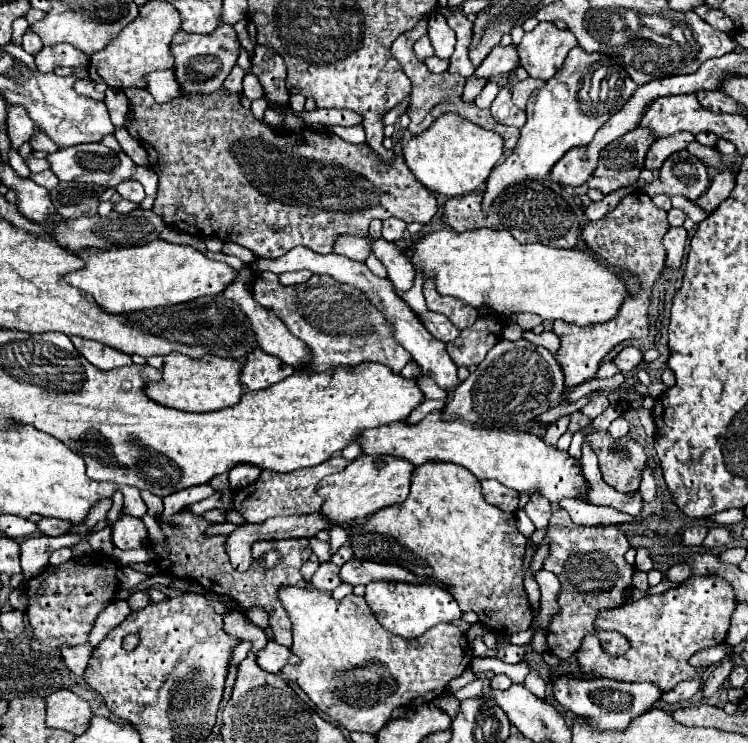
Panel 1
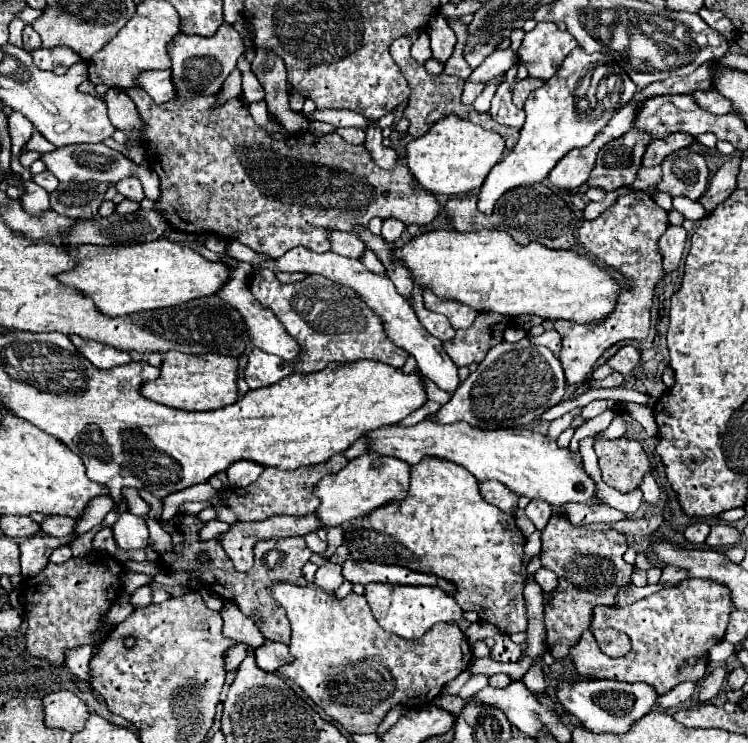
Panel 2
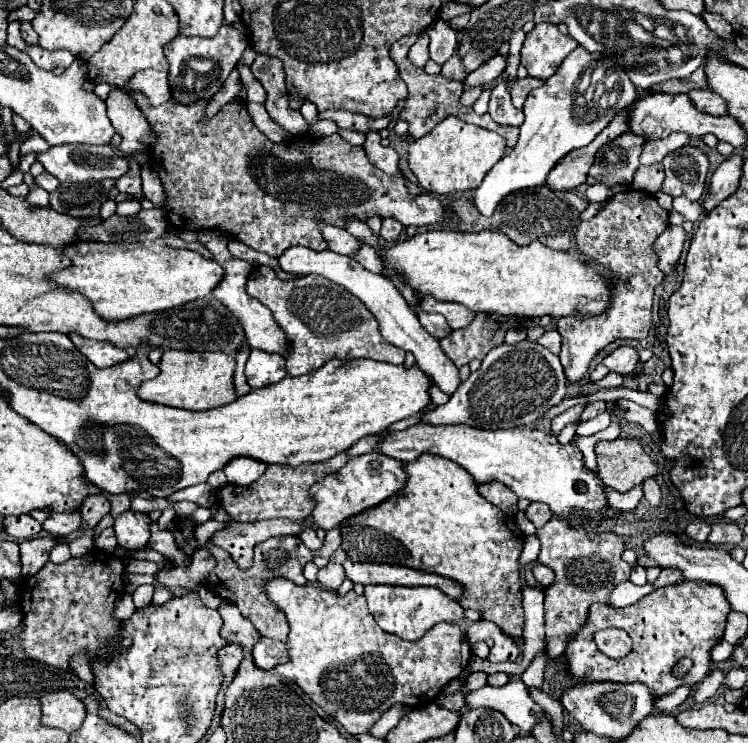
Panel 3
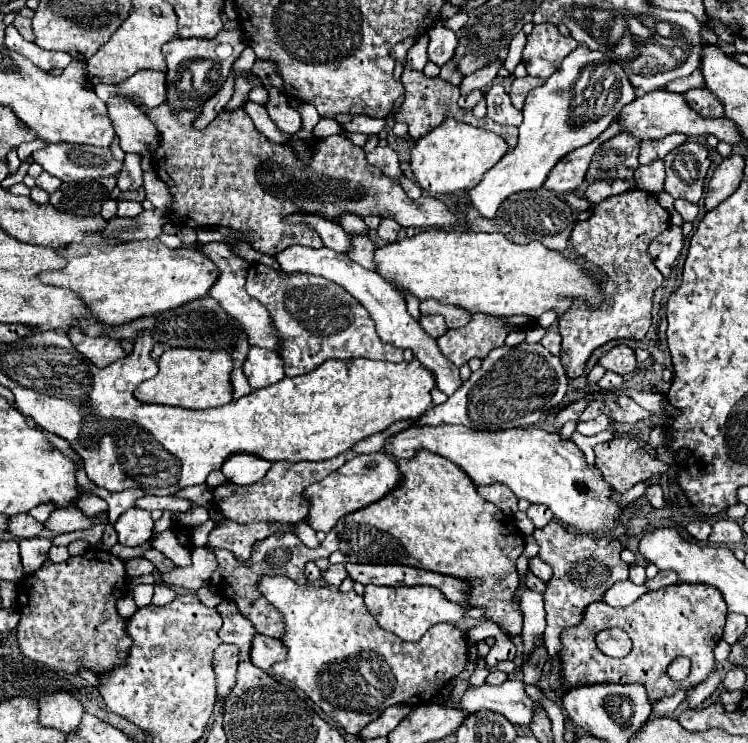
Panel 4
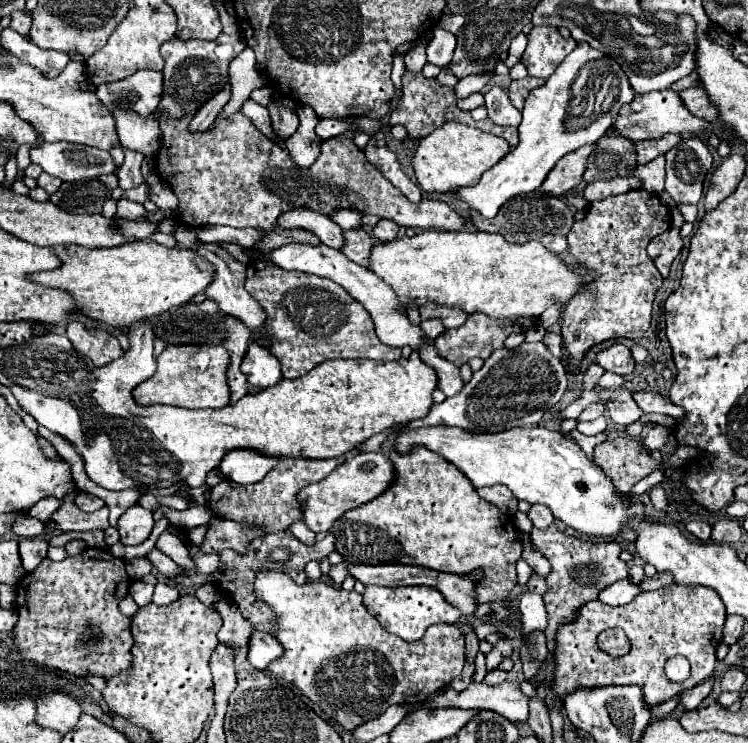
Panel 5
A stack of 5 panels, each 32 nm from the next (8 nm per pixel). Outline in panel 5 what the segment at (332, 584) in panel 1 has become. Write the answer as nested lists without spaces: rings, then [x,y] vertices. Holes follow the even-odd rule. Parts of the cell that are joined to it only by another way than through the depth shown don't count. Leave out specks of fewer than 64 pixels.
[[[342,562],[342,564],[336,564],[336,566],[332,566],[330,568],[330,572],[328,572],[328,580],[332,582],[332,584],[336,584],[336,586],[340,586],[342,582],[344,582],[344,578],[348,576],[348,570],[346,570],[346,562]]]

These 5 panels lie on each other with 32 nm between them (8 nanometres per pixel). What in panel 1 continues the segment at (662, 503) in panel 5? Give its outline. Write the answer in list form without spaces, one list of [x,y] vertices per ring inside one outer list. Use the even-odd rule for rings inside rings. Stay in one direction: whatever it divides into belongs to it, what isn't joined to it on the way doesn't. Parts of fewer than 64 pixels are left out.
[[[646,466],[644,472],[642,472],[642,484],[640,484],[640,494],[642,494],[642,500],[644,502],[652,502],[656,498],[656,482],[654,482],[654,476],[650,474],[652,468]]]

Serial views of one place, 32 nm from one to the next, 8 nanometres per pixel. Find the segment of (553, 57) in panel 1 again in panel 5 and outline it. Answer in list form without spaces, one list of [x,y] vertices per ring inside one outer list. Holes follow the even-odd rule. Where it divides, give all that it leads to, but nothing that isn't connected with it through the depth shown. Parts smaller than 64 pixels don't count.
[[[534,26],[528,34],[522,64],[528,68],[530,76],[546,80],[574,48],[576,40],[564,38],[556,26]]]

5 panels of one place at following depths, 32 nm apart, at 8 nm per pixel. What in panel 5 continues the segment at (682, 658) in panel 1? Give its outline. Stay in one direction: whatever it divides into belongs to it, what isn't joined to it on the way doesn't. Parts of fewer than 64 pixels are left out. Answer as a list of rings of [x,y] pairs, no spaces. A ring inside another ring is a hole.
[[[670,584],[664,586],[660,590],[654,592],[642,592],[636,596],[634,602],[626,604],[626,606],[608,606],[600,600],[588,602],[580,608],[580,614],[576,618],[576,622],[572,624],[564,624],[558,630],[558,646],[554,652],[554,660],[556,660],[556,678],[552,684],[552,690],[558,694],[558,698],[564,698],[566,694],[578,690],[578,688],[596,688],[596,686],[608,686],[608,684],[638,684],[644,688],[644,696],[646,702],[650,706],[660,704],[664,700],[670,700],[672,696],[676,696],[682,690],[688,690],[704,680],[708,680],[714,672],[716,666],[716,648],[714,648],[714,640],[718,644],[718,640],[722,640],[722,626],[726,620],[726,608],[724,602],[720,600],[720,596],[716,596],[716,592],[712,592],[712,588],[684,588],[678,584]],[[608,628],[622,628],[626,632],[626,636],[632,642],[632,650],[622,656],[622,658],[614,658],[606,652],[602,652],[596,644],[596,636],[602,630]],[[676,654],[684,654],[690,660],[692,672],[690,678],[684,680],[682,684],[670,682],[664,674],[664,664],[668,662],[668,658],[676,656]]]

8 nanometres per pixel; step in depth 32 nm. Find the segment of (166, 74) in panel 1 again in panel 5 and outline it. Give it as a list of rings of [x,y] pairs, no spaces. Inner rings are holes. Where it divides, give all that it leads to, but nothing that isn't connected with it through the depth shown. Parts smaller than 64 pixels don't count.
[[[140,70],[126,80],[96,86],[96,96],[110,110],[116,106],[134,108],[140,116],[150,116],[160,104],[162,72]]]

